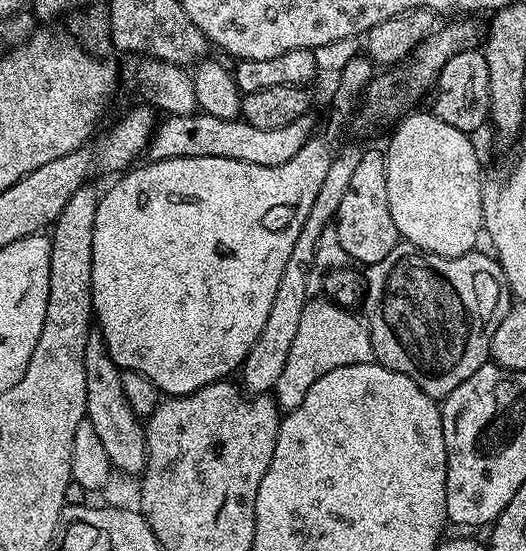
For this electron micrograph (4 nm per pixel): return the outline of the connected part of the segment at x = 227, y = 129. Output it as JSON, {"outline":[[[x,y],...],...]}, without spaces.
{"outline":[[[194,112],[190,115],[165,116],[157,124],[152,135],[152,143],[146,153],[152,161],[182,159],[183,157],[217,157],[218,159],[238,159],[242,163],[258,163],[262,167],[278,167],[290,159],[313,136],[311,116],[305,115],[278,127],[274,131],[262,131],[243,119],[230,121],[214,119],[209,113]]]}

